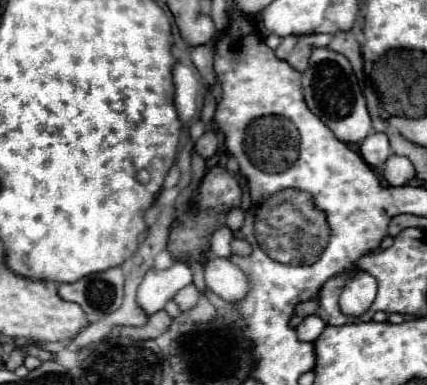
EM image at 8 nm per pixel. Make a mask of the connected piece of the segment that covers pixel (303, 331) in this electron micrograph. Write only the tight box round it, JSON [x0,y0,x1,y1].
[296,314,326,342]

